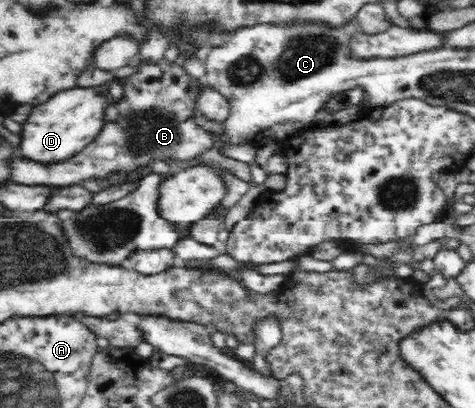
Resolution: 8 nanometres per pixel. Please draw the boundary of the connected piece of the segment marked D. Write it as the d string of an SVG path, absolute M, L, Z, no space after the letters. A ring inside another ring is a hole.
M92 87L69 88L54 94L44 102L34 106L28 119L22 123L22 144L17 149L18 156L35 163L59 163L71 156L79 154L84 147L94 141L102 131L103 117L110 95L102 95Z

